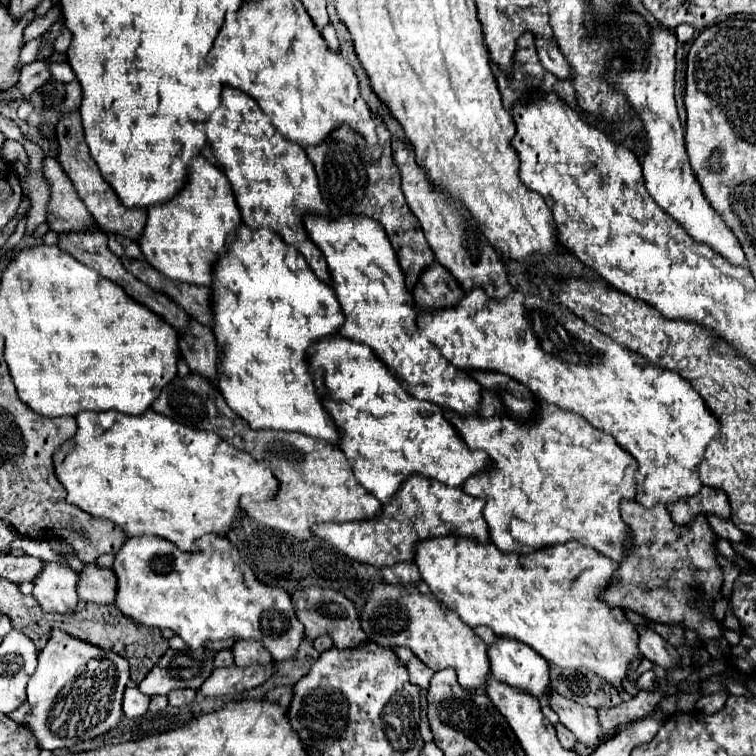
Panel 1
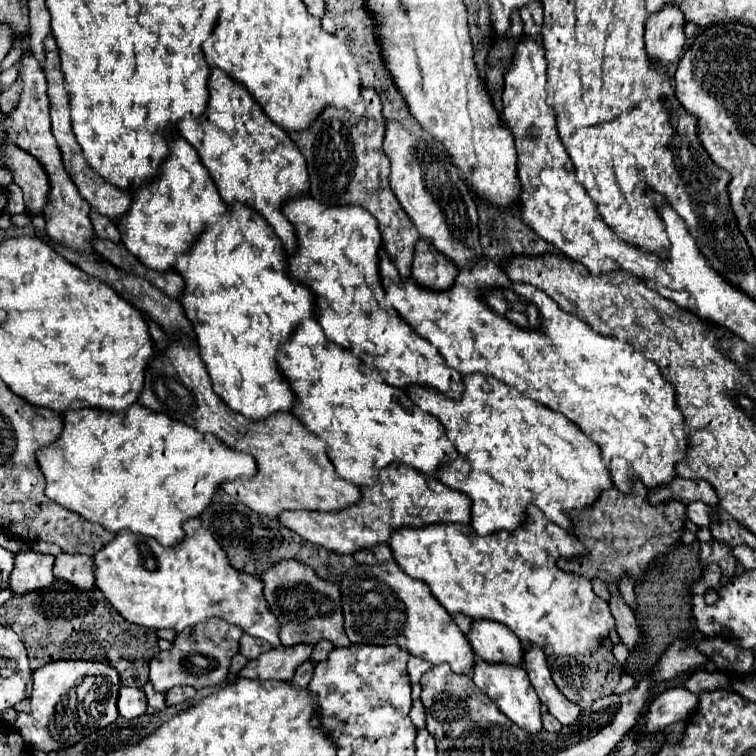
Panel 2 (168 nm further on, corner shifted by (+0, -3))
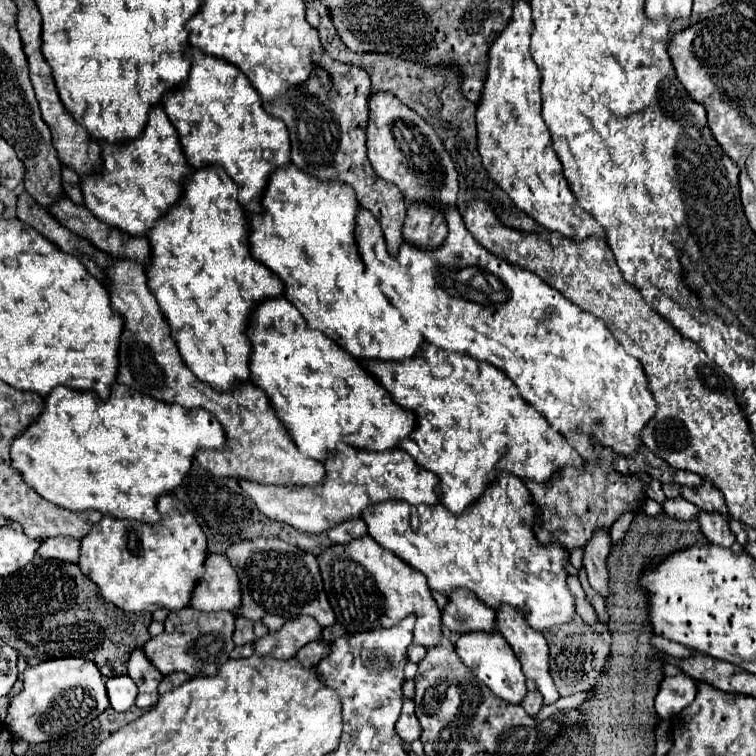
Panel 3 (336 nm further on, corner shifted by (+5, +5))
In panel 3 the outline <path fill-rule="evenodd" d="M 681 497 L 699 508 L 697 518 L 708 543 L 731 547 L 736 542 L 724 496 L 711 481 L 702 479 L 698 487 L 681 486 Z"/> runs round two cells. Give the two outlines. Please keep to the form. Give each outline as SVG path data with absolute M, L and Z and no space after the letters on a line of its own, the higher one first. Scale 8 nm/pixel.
M702 479L698 487L681 486L681 497L695 504L699 511L720 512L730 519L722 492L709 480Z
M700 511L697 518L708 543L731 547L736 542L736 536L730 528L730 519L720 512Z

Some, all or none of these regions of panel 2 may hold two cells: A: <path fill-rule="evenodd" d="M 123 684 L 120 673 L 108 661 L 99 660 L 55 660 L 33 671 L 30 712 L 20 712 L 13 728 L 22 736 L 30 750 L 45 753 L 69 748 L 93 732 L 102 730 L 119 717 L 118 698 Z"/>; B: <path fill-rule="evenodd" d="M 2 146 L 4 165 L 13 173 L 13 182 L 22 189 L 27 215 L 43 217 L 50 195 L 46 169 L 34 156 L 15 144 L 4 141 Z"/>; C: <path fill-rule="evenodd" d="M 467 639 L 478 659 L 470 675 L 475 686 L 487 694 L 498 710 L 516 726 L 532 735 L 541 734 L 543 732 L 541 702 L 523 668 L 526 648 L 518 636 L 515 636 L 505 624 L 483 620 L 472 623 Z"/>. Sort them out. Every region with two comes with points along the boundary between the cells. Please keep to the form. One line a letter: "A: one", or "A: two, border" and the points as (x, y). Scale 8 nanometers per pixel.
A: one
B: one
C: two, border (478, 660), (496, 665), (522, 667)

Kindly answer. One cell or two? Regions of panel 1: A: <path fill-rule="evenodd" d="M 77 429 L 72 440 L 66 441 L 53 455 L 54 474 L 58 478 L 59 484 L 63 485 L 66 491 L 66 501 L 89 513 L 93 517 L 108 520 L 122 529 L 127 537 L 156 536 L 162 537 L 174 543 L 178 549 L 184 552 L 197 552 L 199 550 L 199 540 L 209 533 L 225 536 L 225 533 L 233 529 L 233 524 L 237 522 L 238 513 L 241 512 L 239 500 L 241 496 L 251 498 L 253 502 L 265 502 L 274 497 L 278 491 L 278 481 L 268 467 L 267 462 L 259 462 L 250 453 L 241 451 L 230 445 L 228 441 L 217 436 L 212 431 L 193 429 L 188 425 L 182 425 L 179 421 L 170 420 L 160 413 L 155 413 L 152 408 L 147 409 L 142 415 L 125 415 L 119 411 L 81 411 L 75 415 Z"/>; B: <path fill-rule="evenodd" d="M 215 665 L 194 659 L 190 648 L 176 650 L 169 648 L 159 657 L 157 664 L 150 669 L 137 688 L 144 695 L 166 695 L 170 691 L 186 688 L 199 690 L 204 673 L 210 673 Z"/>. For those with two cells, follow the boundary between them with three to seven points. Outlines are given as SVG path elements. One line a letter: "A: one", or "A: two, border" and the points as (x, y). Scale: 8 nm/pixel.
A: one
B: one

